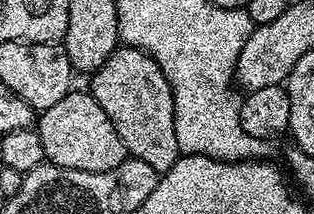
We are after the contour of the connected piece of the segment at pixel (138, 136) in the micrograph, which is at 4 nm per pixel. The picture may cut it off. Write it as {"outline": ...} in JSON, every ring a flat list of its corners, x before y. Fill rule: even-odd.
{"outline":[[122,45,110,54,99,71,93,72,91,79,94,80,88,84,88,90,108,113,112,125,116,125,116,133,120,133,127,152,152,165,159,173,170,171,180,158,174,124,174,94,158,62,145,51]]}

